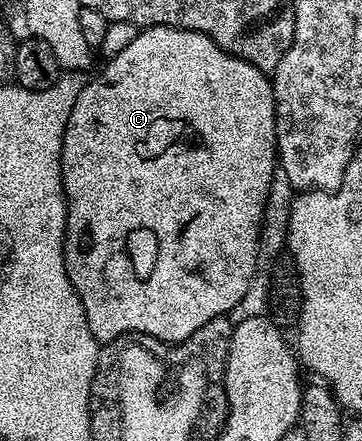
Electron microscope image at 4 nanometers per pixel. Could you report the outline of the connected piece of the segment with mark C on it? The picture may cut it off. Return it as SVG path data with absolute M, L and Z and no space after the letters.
M153 24L136 31L133 42L129 42L129 46L125 46L125 50L121 50L121 54L110 57L106 63L107 65L92 80L90 77L84 83L81 94L77 94L77 102L73 102L73 106L67 113L67 125L65 126L65 134L63 135L63 149L61 150L63 193L67 195L67 229L63 235L63 262L65 264L65 270L67 271L69 282L73 286L73 290L79 296L89 330L94 334L96 340L100 342L115 342L123 338L126 332L135 332L131 334L138 334L140 337L150 338L156 342L162 342L167 346L179 344L182 340L188 340L197 330L201 330L201 326L205 326L205 322L213 322L213 318L227 316L231 313L233 306L237 306L237 302L241 302L245 290L249 290L249 282L253 282L253 278L257 275L255 263L259 260L259 252L261 253L259 227L261 226L261 218L263 217L263 207L269 194L269 186L277 171L275 89L272 81L269 79L268 73L262 72L260 68L253 66L249 62L245 62L241 58L231 56L225 50L221 50L221 46L217 46L217 42L213 42L205 34L191 32L187 28L172 28L165 24Z

